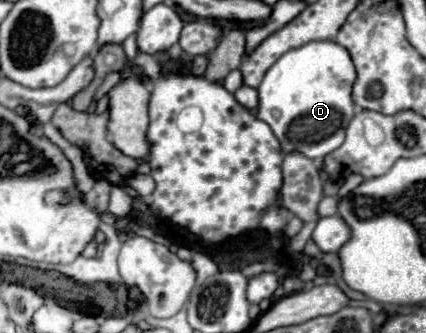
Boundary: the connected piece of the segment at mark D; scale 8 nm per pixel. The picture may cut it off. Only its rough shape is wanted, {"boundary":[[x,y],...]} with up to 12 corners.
{"boundary":[[334,40],[286,52],[258,86],[282,152],[324,158],[354,118]]}

